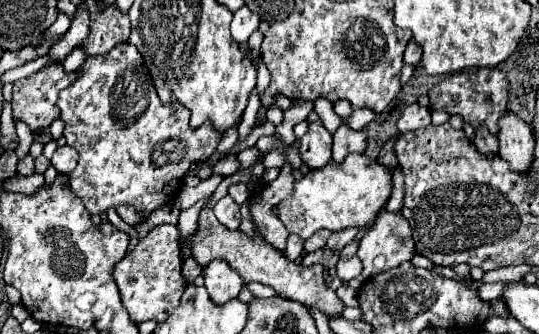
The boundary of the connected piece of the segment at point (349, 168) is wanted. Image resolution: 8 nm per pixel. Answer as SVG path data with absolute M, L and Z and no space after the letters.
M350 154L342 164L328 162L324 168L310 170L302 180L294 184L294 194L278 204L278 218L290 234L310 238L314 232L326 228L332 232L346 228L372 226L378 214L384 210L392 194L392 170L364 154Z

